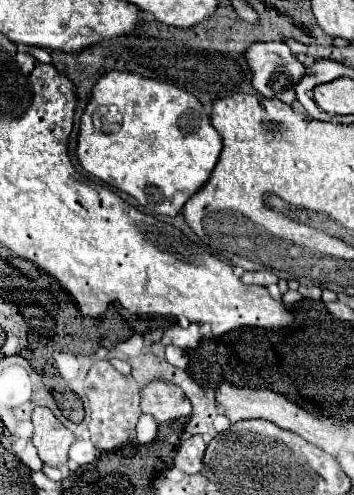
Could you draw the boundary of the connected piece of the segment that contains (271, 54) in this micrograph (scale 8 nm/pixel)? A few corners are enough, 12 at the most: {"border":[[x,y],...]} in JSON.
{"border":[[258,42],[244,58],[252,86],[294,104],[304,64],[284,42]]}

